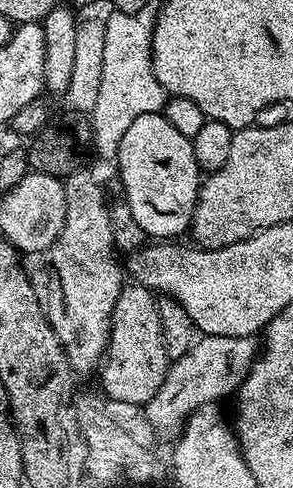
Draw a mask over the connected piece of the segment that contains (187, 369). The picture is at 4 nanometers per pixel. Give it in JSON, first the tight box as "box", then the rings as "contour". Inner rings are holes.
{"box":[143,336,259,437],"contour":[[[202,336],[201,341],[191,351],[170,364],[163,379],[163,387],[155,391],[155,399],[144,405],[143,413],[149,420],[150,427],[161,437],[180,437],[185,422],[198,407],[206,403],[221,403],[224,397],[232,398],[236,394],[258,356],[259,341],[256,336]]]}

